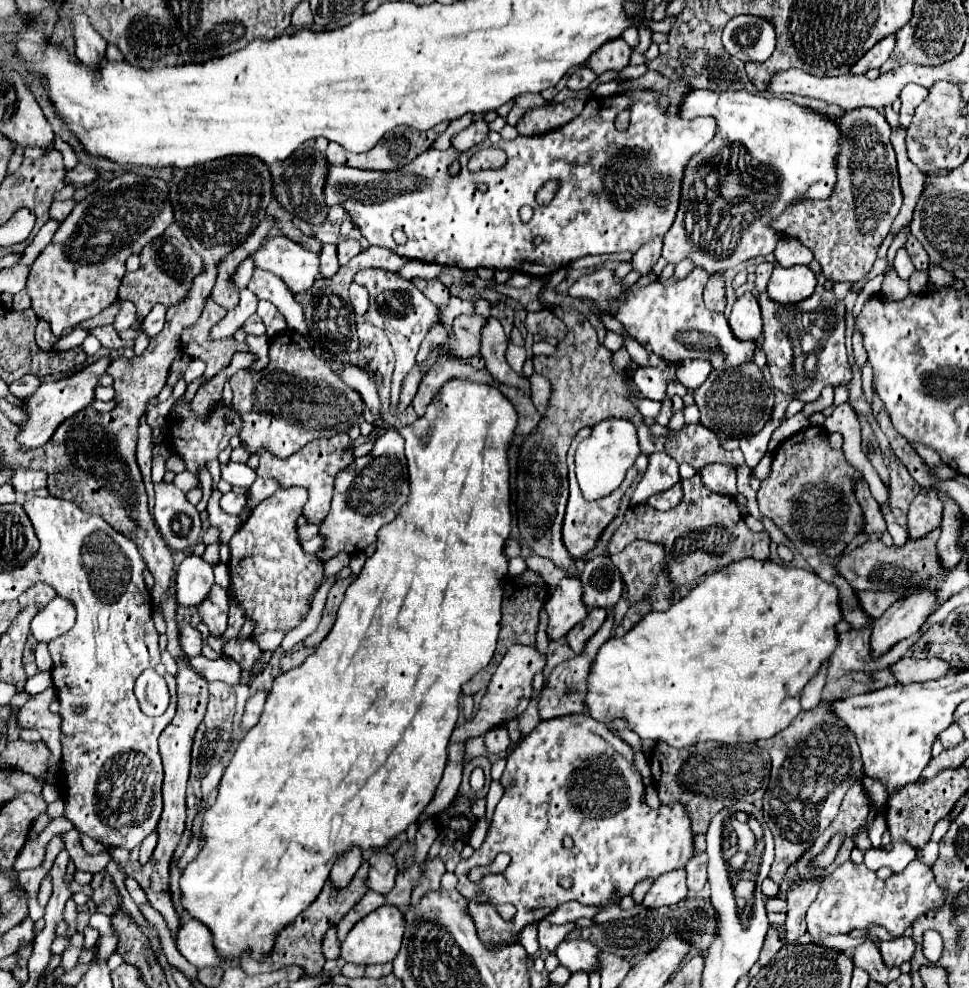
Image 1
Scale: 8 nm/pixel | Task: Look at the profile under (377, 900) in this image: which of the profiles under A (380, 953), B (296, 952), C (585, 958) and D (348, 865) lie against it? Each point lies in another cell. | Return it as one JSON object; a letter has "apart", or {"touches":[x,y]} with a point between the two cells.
{"A":{"touches":[362,918]},"B":{"touches":[351,908]},"C":"apart","D":"apart"}

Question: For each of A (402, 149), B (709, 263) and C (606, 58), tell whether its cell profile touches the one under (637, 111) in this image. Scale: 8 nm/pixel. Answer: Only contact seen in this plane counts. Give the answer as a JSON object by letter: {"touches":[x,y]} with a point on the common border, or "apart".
{"A":{"touches":[381,170]},"B":{"touches":[689,160]},"C":"apart"}

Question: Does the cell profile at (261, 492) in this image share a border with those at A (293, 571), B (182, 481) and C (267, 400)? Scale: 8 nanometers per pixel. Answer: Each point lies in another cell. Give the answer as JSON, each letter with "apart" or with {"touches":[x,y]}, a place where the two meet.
{"A":{"touches":[259,502]},"B":"apart","C":"apart"}

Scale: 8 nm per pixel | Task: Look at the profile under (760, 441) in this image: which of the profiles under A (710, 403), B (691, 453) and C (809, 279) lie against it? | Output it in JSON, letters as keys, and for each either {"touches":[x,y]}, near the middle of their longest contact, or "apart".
{"A":{"touches":[756,433]},"B":{"touches":[742,454]},"C":"apart"}

